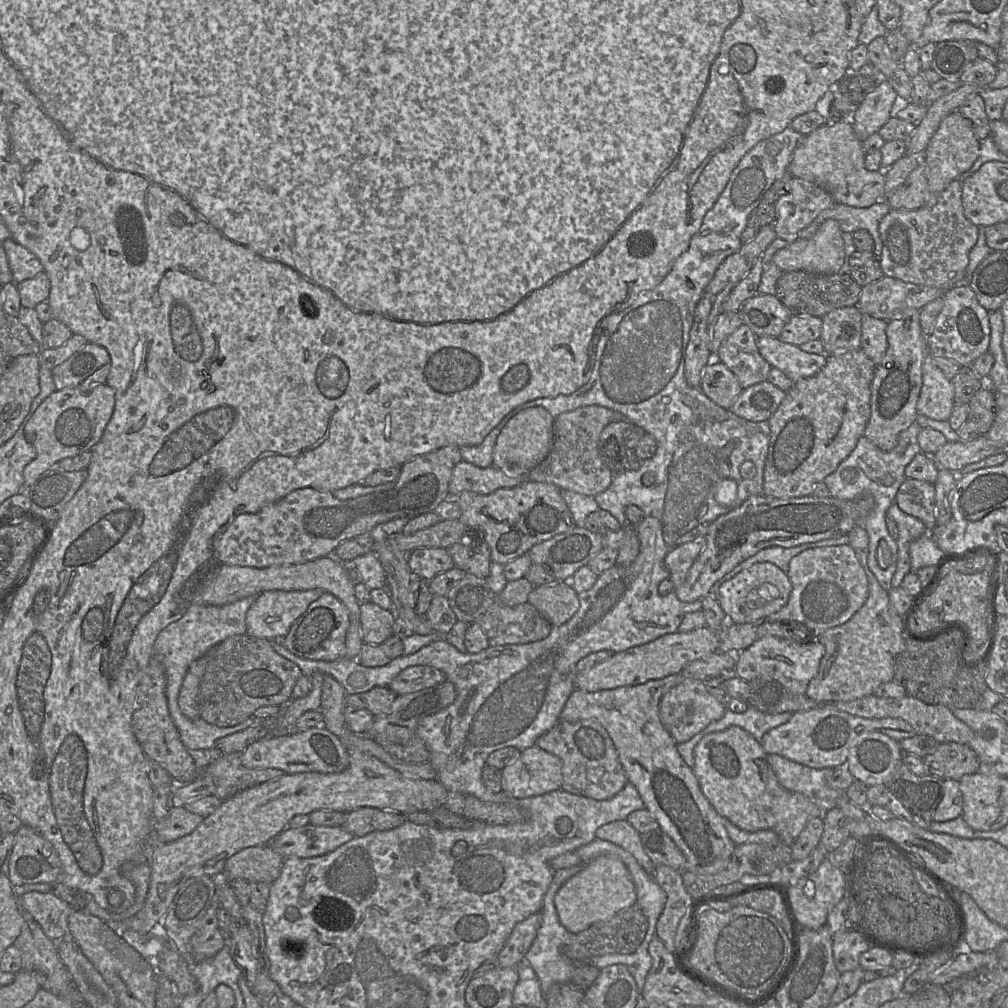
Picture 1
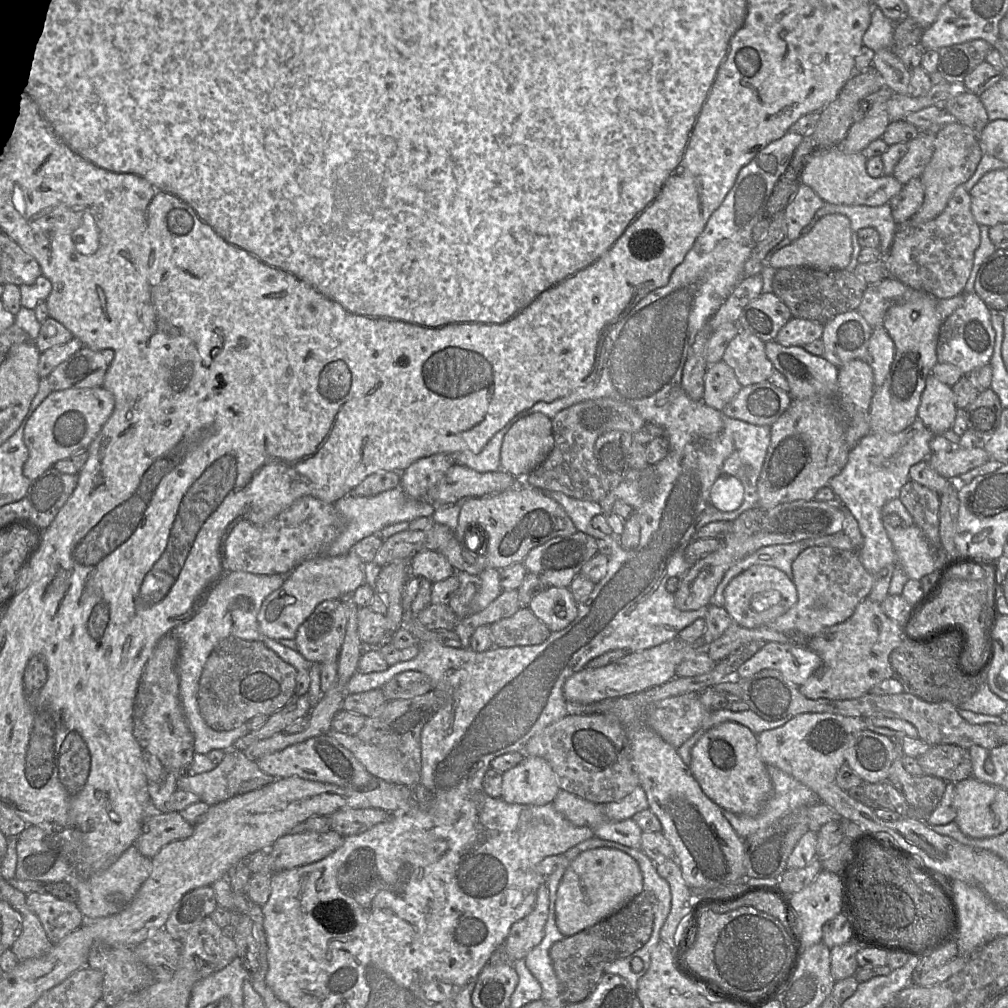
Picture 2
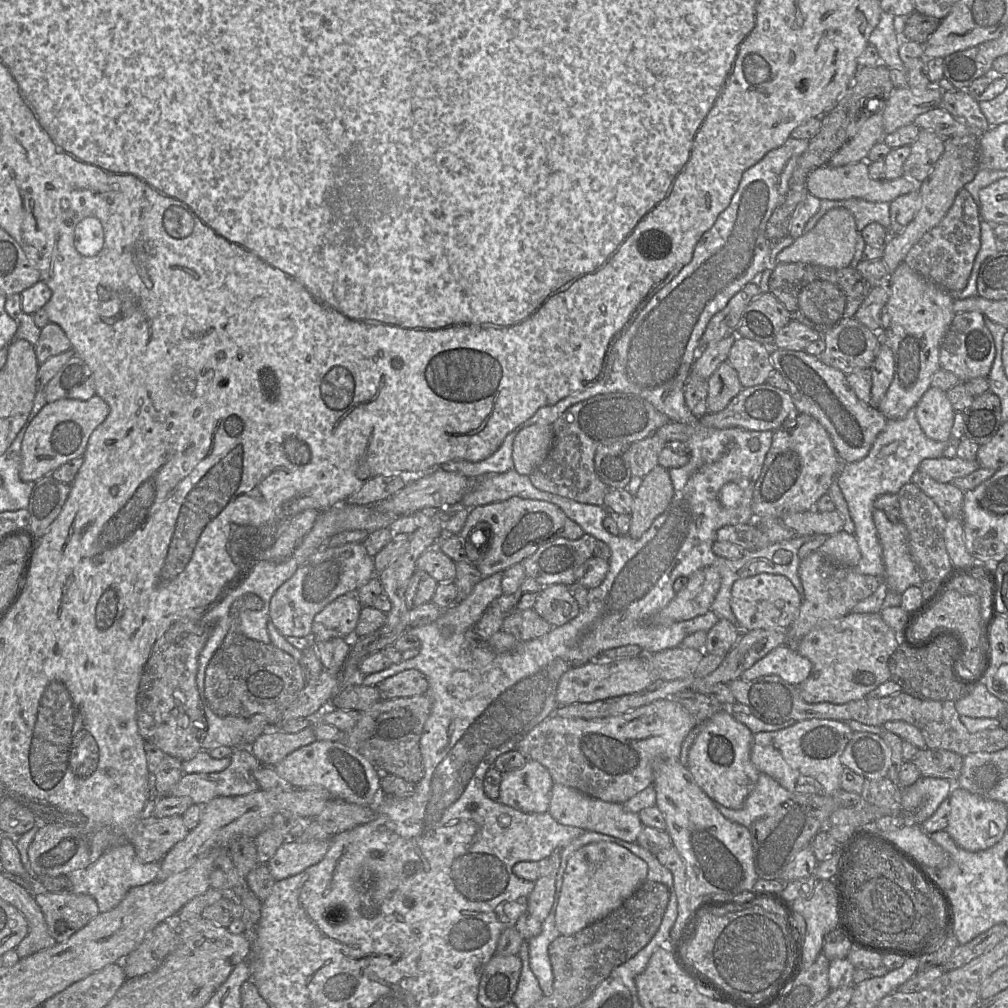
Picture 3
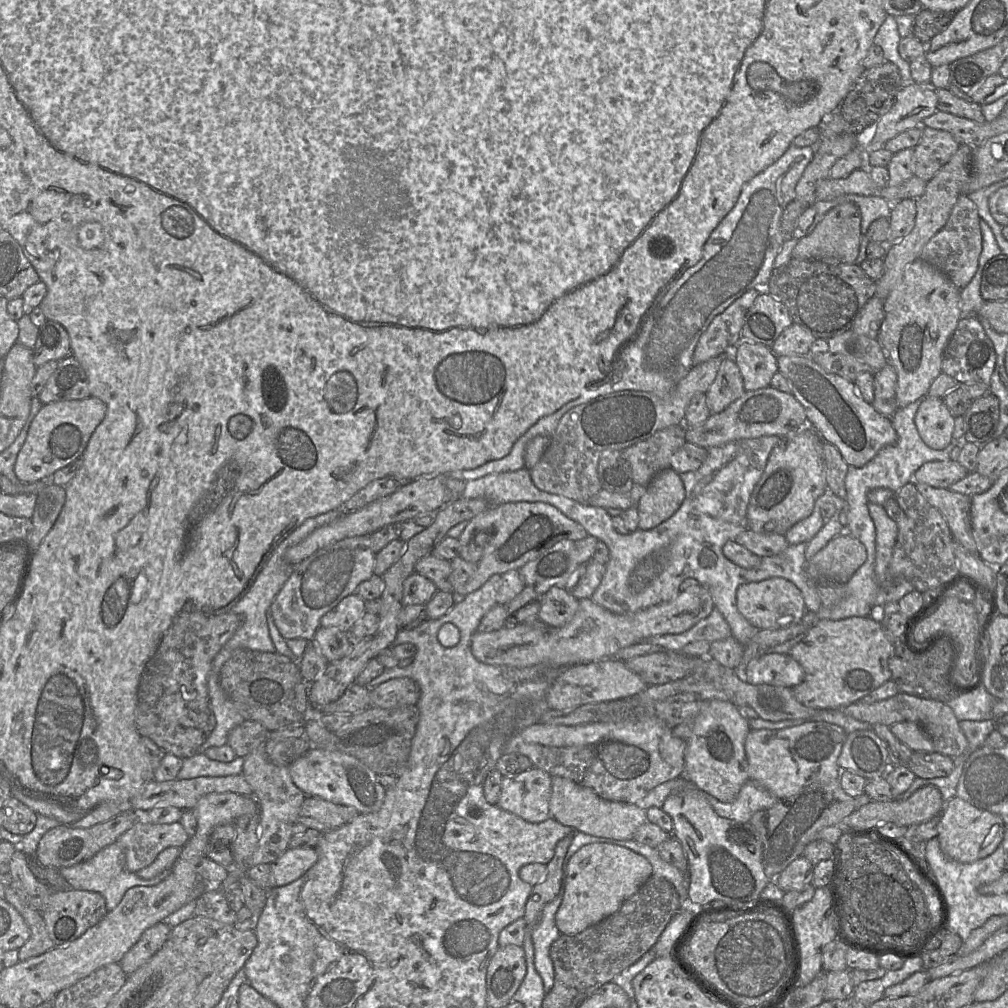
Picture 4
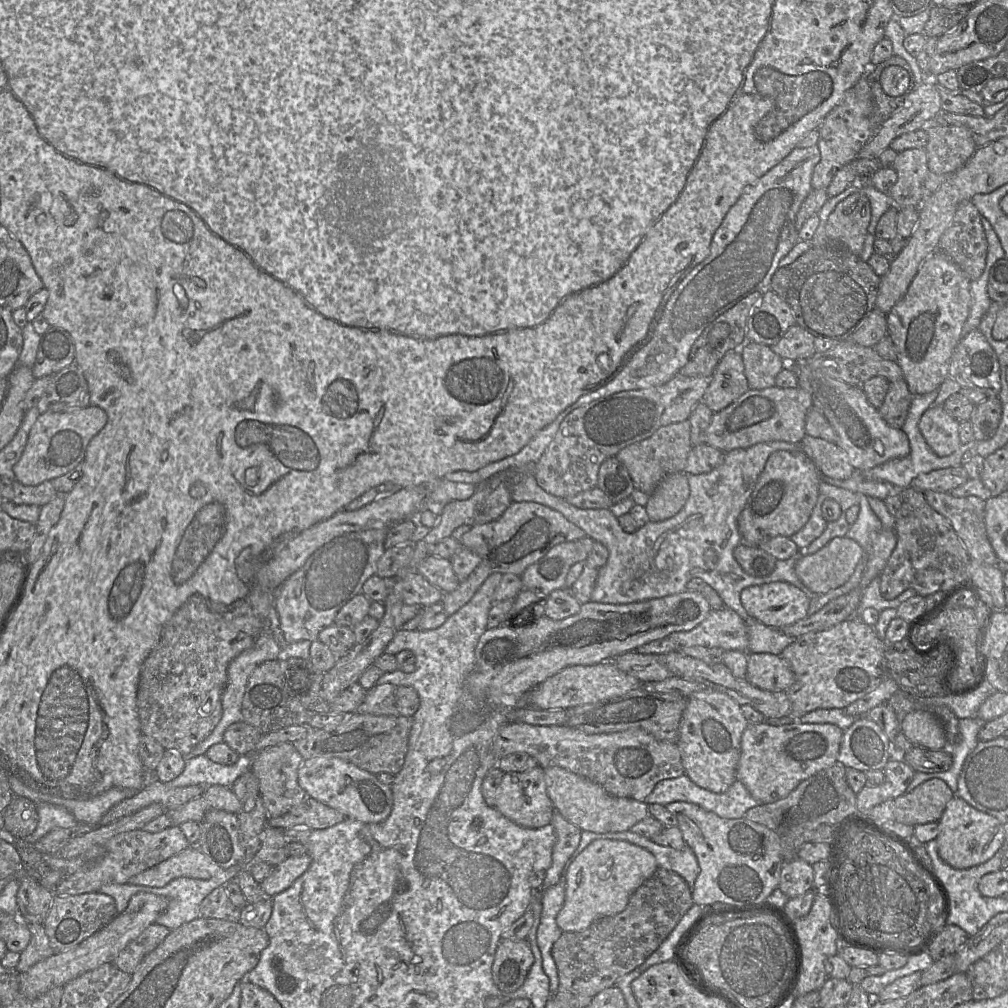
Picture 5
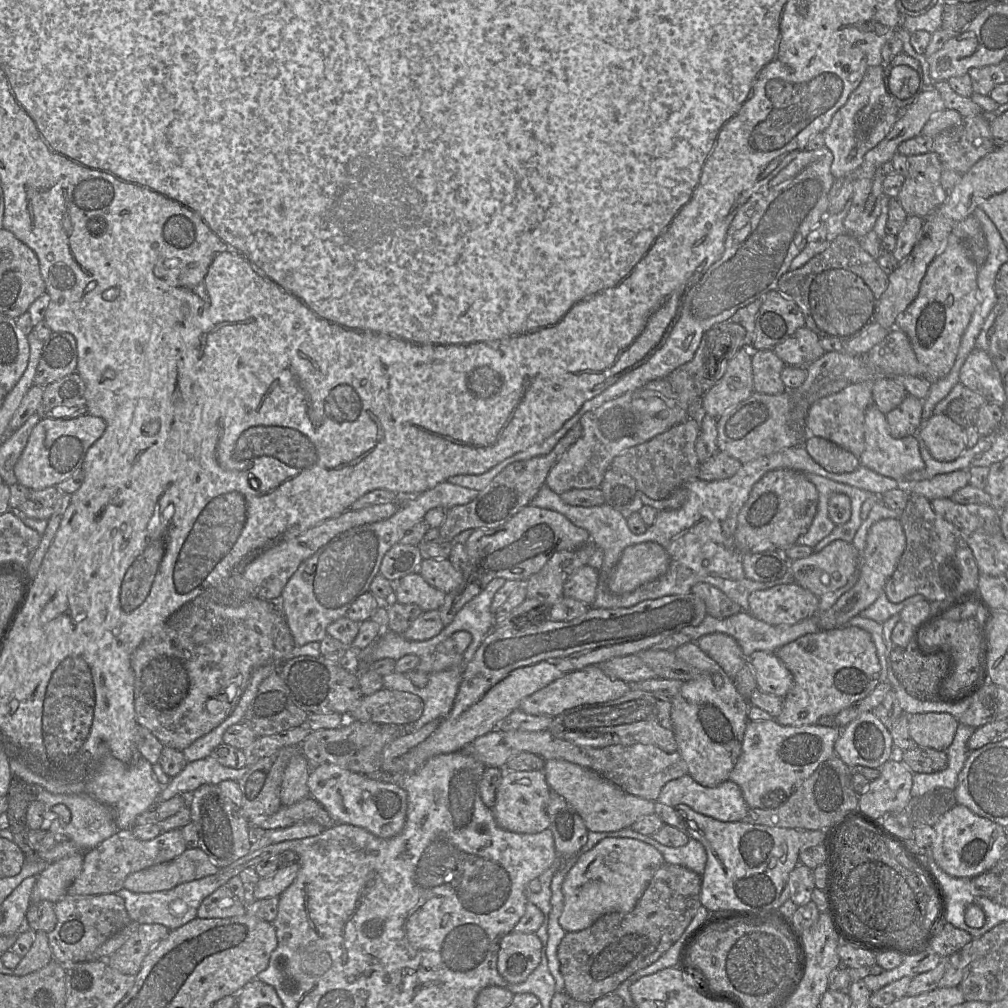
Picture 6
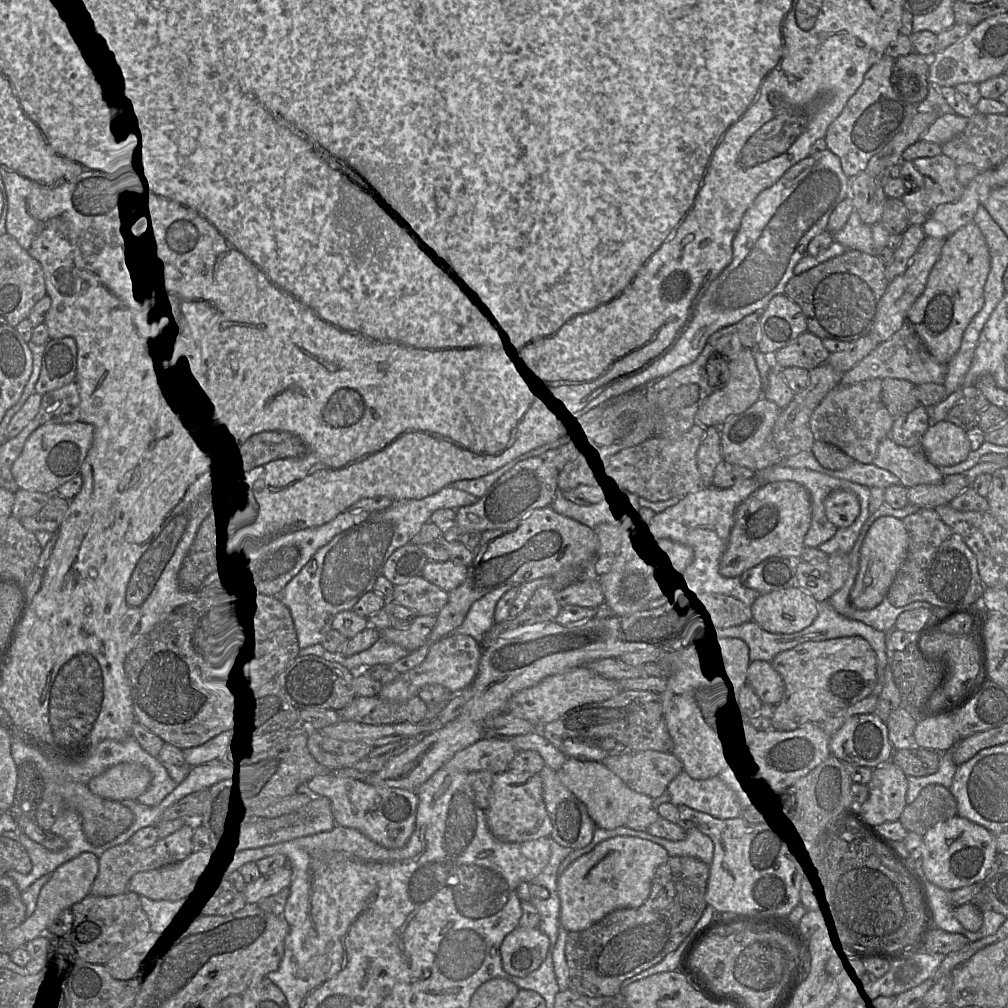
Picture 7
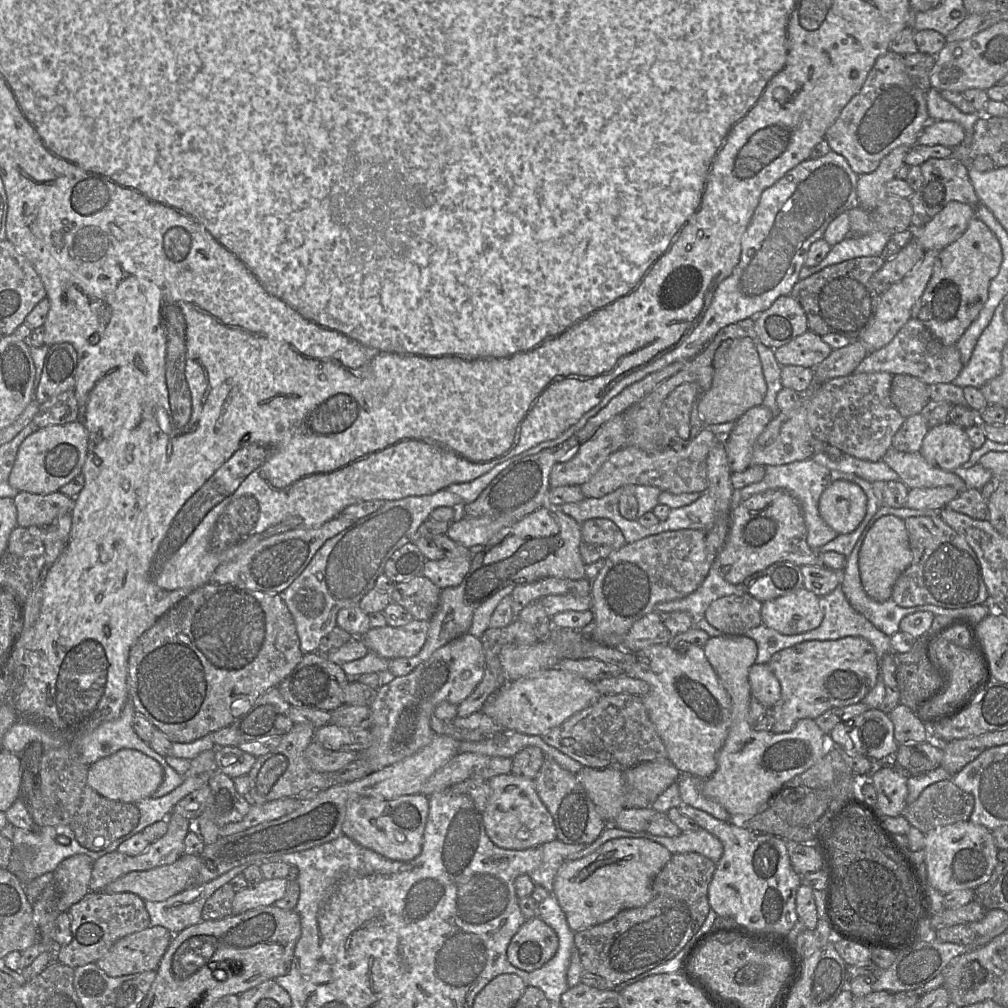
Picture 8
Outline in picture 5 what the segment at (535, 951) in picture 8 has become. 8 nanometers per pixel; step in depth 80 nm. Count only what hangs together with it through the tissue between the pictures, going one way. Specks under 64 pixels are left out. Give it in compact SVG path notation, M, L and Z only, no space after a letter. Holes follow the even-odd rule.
M502 939L492 966L495 985L503 994L515 992L523 985L533 963L534 955L527 939Z

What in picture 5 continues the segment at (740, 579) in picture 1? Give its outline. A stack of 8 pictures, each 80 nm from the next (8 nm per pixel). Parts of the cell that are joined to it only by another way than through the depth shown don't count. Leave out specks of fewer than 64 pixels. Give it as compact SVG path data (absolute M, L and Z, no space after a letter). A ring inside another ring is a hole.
M787 582L750 586L740 593L746 612L765 626L781 629L809 615L811 598Z

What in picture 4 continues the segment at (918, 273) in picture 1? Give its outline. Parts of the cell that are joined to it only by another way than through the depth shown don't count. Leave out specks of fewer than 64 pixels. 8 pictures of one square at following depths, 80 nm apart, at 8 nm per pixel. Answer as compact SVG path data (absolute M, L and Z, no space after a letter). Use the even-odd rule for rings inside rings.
M960 194L944 227L923 247L919 259L946 275L959 289L970 283L978 268L982 251L980 217L968 195Z

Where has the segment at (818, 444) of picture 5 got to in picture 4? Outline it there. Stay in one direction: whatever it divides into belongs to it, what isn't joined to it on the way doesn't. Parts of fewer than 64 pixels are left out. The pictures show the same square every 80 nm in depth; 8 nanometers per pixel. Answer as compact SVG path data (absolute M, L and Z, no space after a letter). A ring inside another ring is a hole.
M825 441L822 442L822 459L828 489L846 500L845 478L849 465L843 459L840 451Z

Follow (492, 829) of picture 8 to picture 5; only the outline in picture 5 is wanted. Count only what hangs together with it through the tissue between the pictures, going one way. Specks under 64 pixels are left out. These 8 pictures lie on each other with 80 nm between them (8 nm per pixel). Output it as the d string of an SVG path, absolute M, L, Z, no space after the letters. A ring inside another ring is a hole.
M544 769L505 773L494 807L505 818L527 829L539 829L551 823L554 806L548 796Z

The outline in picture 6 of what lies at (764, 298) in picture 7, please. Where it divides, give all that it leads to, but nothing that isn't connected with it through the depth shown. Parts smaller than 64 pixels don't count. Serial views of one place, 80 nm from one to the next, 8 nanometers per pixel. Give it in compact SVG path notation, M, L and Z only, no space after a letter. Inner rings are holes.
M826 146L811 151L805 149L791 159L783 169L770 181L756 190L748 200L739 207L728 228L725 239L725 249L721 258L706 271L697 274L688 282L680 299L676 316L667 335L662 343L643 362L624 373L602 393L586 401L571 419L566 421L557 432L542 443L536 444L505 459L483 474L451 476L447 481L479 492L489 485L489 483L509 465L549 454L559 440L563 438L571 428L579 423L580 418L586 412L596 409L605 402L620 397L625 393L634 391L651 381L666 378L679 366L693 359L703 335L715 324L727 321L740 308L761 300L769 291L778 290L777 285L779 278L790 270L791 262L808 243L808 234L824 221L824 217L828 212L829 193L836 181L831 173L832 161L833 155Z

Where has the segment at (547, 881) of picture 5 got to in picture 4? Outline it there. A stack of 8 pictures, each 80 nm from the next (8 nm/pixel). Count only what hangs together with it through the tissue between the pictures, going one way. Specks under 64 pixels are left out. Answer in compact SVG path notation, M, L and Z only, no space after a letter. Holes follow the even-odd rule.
M570 835L557 843L554 855L547 864L545 876L533 886L523 916L528 926L537 923L545 905L557 896L561 885L563 861L572 840L573 835Z

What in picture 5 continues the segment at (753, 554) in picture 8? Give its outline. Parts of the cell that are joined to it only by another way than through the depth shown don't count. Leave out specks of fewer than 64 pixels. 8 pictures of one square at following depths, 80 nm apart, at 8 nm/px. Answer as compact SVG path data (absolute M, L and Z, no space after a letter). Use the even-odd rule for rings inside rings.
M799 447L795 451L773 452L762 471L746 506L738 518L742 542L760 547L777 537L791 537L809 520L819 496L822 474L813 460Z

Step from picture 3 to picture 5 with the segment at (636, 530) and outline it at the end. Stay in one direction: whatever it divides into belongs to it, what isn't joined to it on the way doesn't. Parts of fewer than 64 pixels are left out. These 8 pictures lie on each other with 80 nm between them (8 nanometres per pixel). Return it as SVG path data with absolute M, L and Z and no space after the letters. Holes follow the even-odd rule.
M672 473L663 478L645 505L650 522L664 521L684 507L690 494L687 475Z

